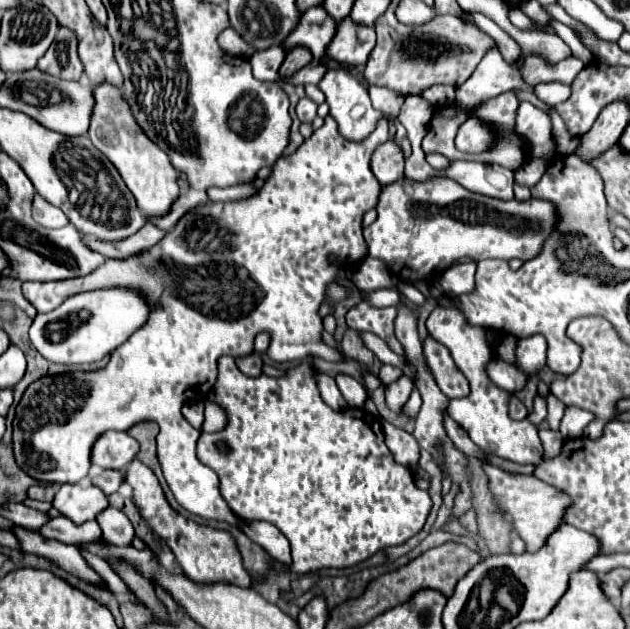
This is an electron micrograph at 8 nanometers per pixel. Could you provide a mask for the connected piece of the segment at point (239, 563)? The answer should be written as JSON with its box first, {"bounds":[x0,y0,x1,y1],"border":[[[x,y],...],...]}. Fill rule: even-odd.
{"bounds":[127,459,251,587],"border":[[[135,459],[131,463],[131,467],[127,469],[127,483],[133,487],[133,499],[141,509],[143,519],[149,523],[149,527],[171,547],[171,551],[177,557],[177,563],[181,565],[183,573],[197,581],[197,583],[215,583],[215,581],[229,581],[241,587],[249,587],[251,585],[251,577],[243,567],[243,557],[239,553],[237,541],[233,539],[233,535],[229,531],[223,529],[213,529],[195,521],[185,519],[183,515],[179,515],[165,499],[165,493],[157,481],[157,477],[153,475],[153,471],[143,465],[139,459]]]}

